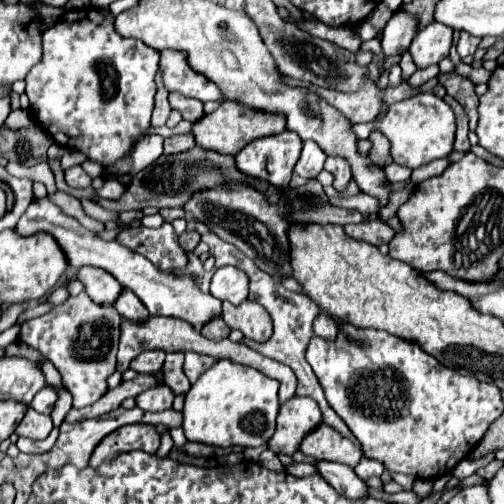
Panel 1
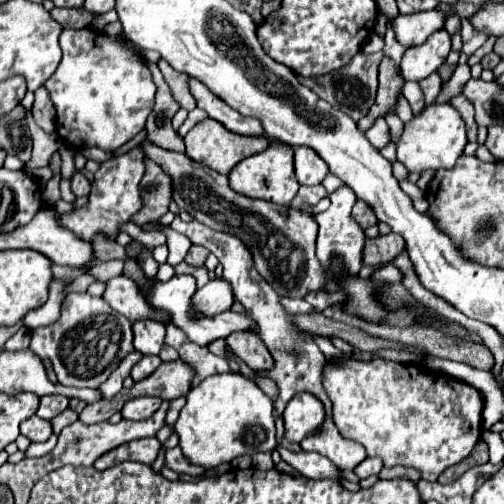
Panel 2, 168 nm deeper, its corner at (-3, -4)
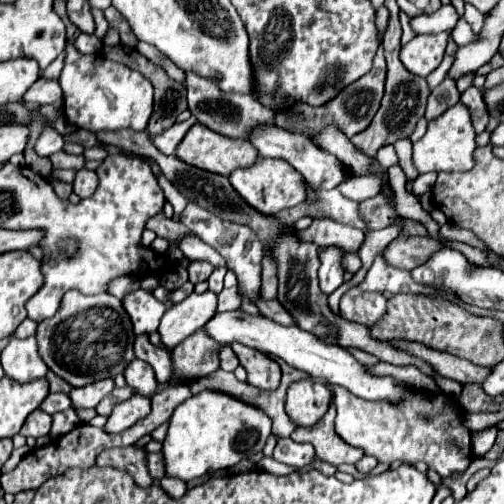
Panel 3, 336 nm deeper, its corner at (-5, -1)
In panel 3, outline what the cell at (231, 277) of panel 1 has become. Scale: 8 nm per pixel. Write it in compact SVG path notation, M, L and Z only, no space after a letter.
M206 291L202 295L192 293L184 301L170 305L164 317L160 319L158 333L162 345L172 351L174 345L182 343L196 329L204 327L216 313L216 293Z

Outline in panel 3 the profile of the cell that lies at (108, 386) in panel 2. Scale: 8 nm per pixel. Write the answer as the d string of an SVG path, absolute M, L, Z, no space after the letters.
M102 379L102 381L94 381L90 385L72 389L68 393L68 397L70 397L74 409L90 409L90 407L96 407L102 401L102 397L106 397L112 389L114 389L114 381Z

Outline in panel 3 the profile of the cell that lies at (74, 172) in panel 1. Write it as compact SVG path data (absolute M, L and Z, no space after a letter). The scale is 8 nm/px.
M80 169L76 173L76 179L74 179L74 193L80 197L80 199L86 199L90 197L98 187L98 177L94 171L88 171L88 169Z

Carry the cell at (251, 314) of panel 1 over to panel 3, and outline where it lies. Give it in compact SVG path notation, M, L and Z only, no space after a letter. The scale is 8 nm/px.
M230 345L240 361L240 365L248 373L248 383L262 389L262 391L272 391L280 385L280 365L270 359L266 353L258 353L246 345Z

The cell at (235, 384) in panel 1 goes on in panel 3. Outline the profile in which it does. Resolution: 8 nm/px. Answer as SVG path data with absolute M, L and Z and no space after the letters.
M202 391L198 395L192 395L174 409L168 421L168 433L162 441L164 475L182 479L186 483L206 473L228 469L242 459L248 459L254 453L262 451L270 435L270 427L272 425L266 413L230 395L216 391Z

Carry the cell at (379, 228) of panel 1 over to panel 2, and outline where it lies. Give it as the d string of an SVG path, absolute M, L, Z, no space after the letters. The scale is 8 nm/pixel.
M386 234L378 238L366 240L366 246L362 250L362 262L364 264L378 264L378 262L392 262L396 254L404 250L404 238L400 234Z

